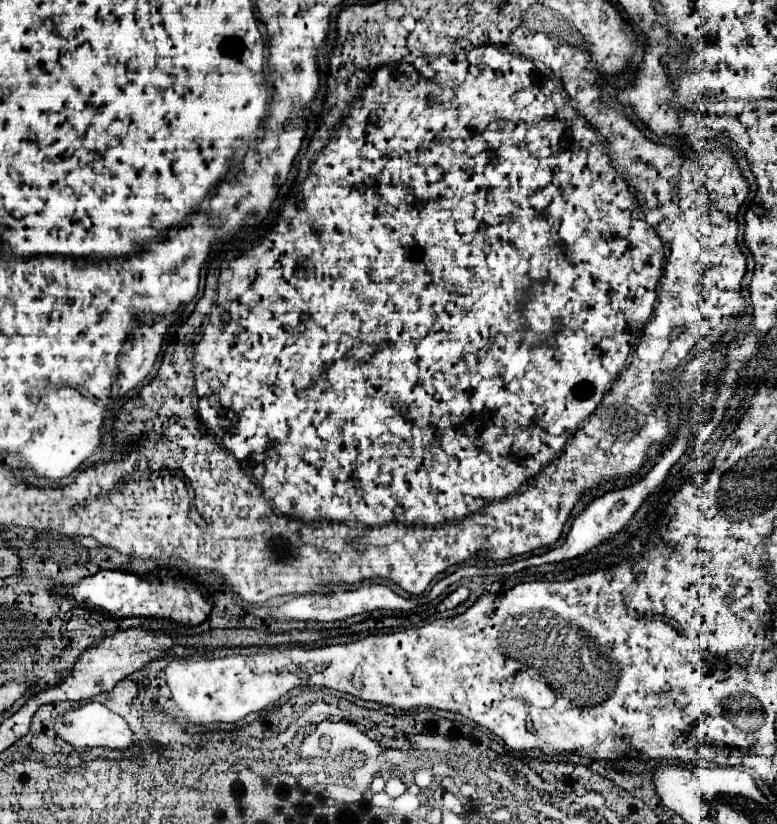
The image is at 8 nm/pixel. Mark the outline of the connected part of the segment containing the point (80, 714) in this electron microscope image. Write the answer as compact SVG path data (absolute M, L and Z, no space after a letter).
M85 703L83 707L67 711L61 719L55 721L53 729L55 729L57 737L61 737L65 743L69 743L73 747L109 747L109 749L123 751L137 741L137 737L129 729L129 725L117 713L109 711L101 703Z

